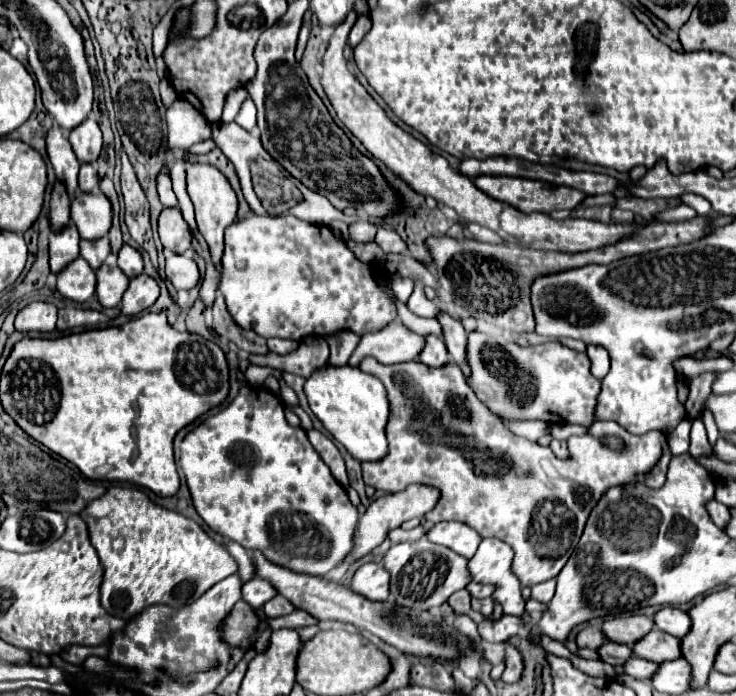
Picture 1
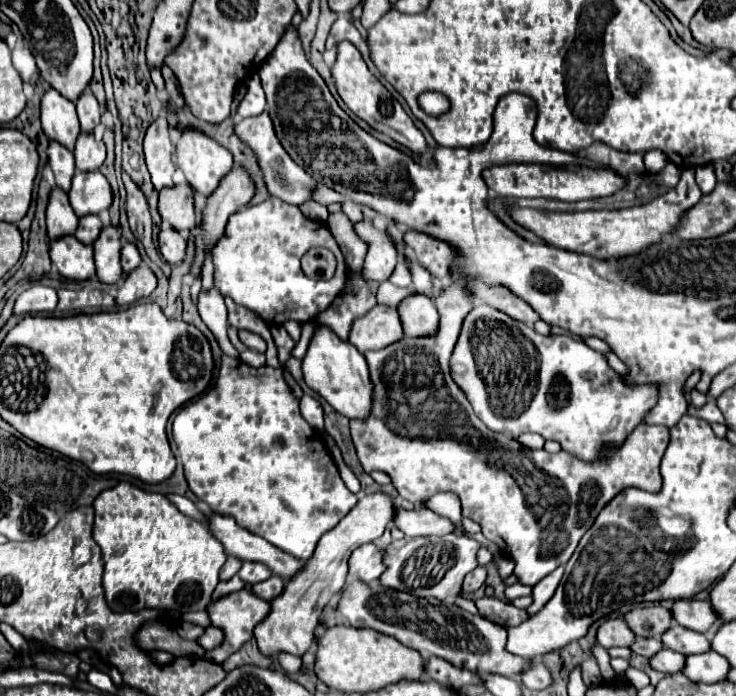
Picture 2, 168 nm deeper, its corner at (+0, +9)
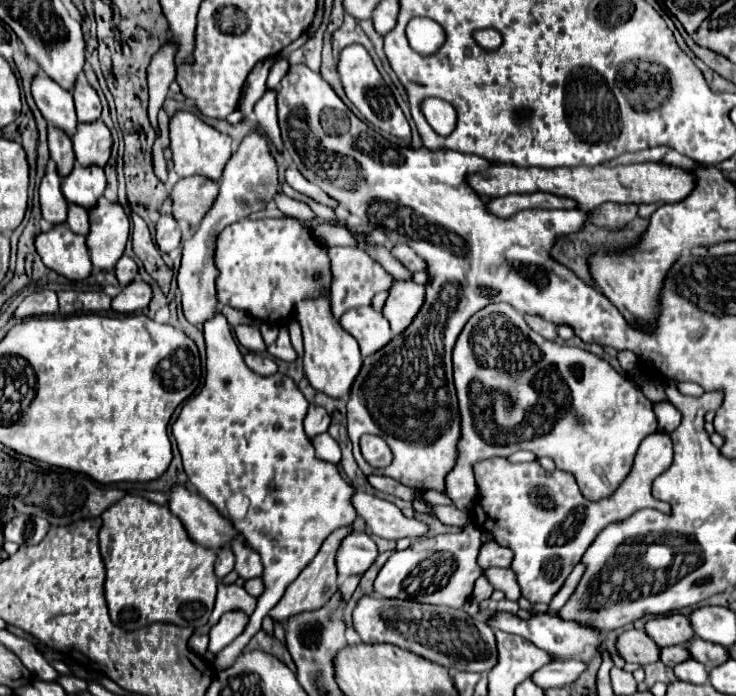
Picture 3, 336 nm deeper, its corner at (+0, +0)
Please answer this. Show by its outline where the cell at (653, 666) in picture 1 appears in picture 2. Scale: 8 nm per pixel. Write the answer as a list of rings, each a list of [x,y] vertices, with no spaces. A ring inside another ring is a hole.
[[[661,649],[657,655],[649,657],[649,665],[661,673],[677,673],[685,665],[685,655],[671,649]]]

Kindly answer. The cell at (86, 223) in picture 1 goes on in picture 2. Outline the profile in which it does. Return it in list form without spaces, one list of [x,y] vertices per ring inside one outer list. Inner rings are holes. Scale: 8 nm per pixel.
[[[77,171],[73,177],[73,187],[69,191],[69,201],[73,205],[73,211],[79,217],[97,215],[111,207],[113,191],[103,173],[99,171],[79,173]]]

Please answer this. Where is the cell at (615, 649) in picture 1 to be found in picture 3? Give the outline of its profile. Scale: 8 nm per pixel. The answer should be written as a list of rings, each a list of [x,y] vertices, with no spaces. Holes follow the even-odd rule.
[[[669,646],[669,648],[661,648],[661,662],[665,666],[677,666],[685,660],[689,660],[689,652],[685,652],[685,646]]]

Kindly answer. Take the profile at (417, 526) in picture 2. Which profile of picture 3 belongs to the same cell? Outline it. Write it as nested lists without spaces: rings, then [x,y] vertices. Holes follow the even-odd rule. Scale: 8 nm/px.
[[[361,490],[353,492],[353,508],[357,518],[365,524],[365,530],[379,538],[399,540],[403,536],[411,536],[411,540],[415,540],[427,532],[423,522],[405,518],[395,504]]]

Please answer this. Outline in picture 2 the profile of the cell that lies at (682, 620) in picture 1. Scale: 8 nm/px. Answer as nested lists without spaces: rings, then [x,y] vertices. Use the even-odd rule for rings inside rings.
[[[679,599],[671,607],[673,621],[683,625],[685,629],[693,629],[699,633],[707,633],[715,621],[717,615],[711,609],[709,601],[697,601],[697,599]]]

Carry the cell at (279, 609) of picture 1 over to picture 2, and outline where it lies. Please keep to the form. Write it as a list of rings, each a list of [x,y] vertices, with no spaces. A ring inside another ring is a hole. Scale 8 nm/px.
[[[271,575],[267,581],[253,585],[253,593],[255,593],[257,597],[265,599],[265,601],[271,601],[271,599],[275,599],[277,595],[281,595],[283,589],[285,589],[285,581],[283,581],[281,577],[277,577],[277,575]]]

